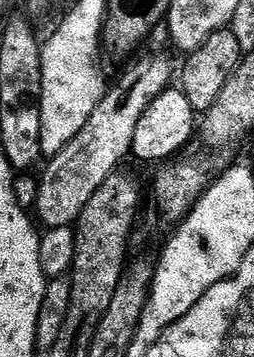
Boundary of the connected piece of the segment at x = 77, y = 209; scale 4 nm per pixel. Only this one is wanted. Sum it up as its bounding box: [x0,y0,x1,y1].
[36,59,173,229]

